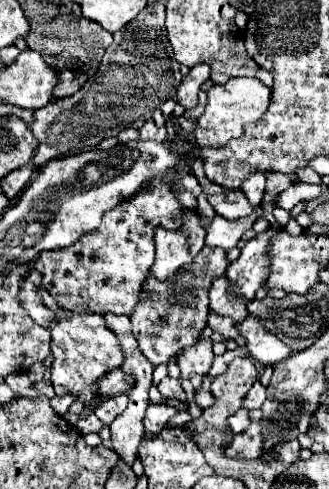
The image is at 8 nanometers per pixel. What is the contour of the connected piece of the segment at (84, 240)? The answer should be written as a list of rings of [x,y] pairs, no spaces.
[[[153,180],[153,184],[145,186],[137,196],[123,200],[117,208],[105,212],[101,226],[89,234],[83,234],[75,244],[59,250],[47,250],[35,260],[35,270],[41,272],[43,288],[57,300],[57,304],[65,310],[77,312],[97,312],[97,314],[131,314],[137,304],[137,294],[141,290],[143,280],[149,274],[153,262],[153,232],[157,226],[165,228],[181,228],[183,218],[179,210],[179,202],[173,196],[171,188],[163,180]]]

